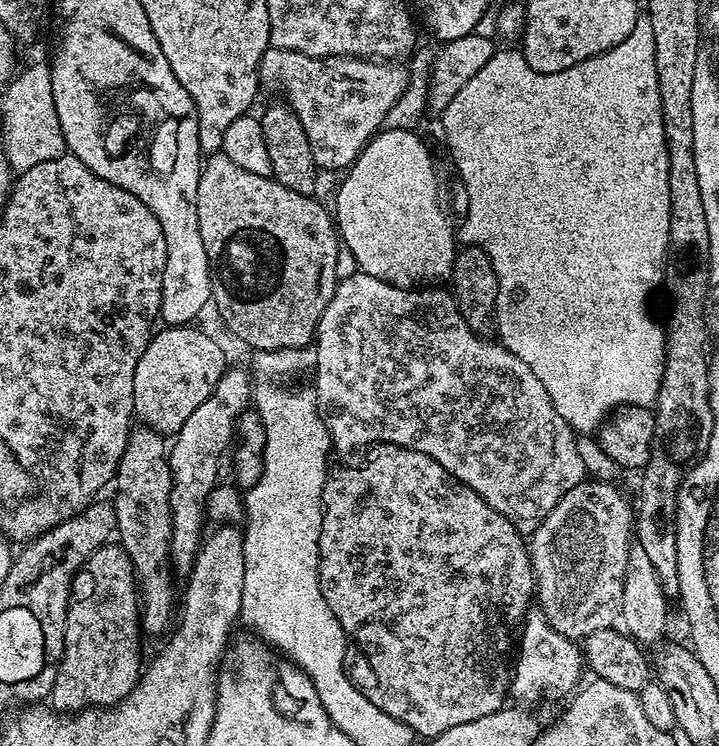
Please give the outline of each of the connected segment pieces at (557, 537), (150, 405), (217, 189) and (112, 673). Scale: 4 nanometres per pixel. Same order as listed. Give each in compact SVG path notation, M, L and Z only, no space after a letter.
M585 478L580 481L578 486L574 486L563 496L558 502L558 506L554 506L554 510L550 510L550 514L544 520L540 521L540 525L536 527L536 531L531 533L530 543L528 544L528 554L532 557L532 574L534 577L534 592L538 597L539 611L544 613L544 617L548 619L548 625L552 627L554 632L562 634L568 640L577 642L583 641L584 637L594 634L594 630L606 630L613 627L620 620L620 607L622 606L622 582L626 578L626 562L630 550L634 547L634 508L628 500L619 492L615 483L606 481L593 480Z
M164 326L153 335L152 341L142 350L142 358L138 358L138 367L134 370L134 406L135 415L140 416L145 425L153 428L161 436L171 437L178 430L182 430L182 422L214 394L218 380L227 372L230 361L224 357L224 348L212 336L199 332L196 326Z
M222 150L211 153L203 161L198 178L198 230L202 230L202 246L206 246L208 265L212 267L212 304L220 315L220 320L241 340L249 344L249 349L257 352L273 352L274 350L293 349L311 345L316 338L316 327L322 318L322 310L334 298L334 290L338 283L336 269L339 250L342 247L339 231L331 211L328 212L316 201L315 195L298 194L286 186L282 186L271 176L250 174L250 170L242 170L238 162L230 162L228 155Z
M109 542L90 554L88 561L76 571L76 577L72 580L72 600L66 614L64 653L52 687L51 707L61 714L75 714L85 710L111 708L125 700L136 689L142 675L140 636L142 637L142 625L136 575L124 549L119 543Z

